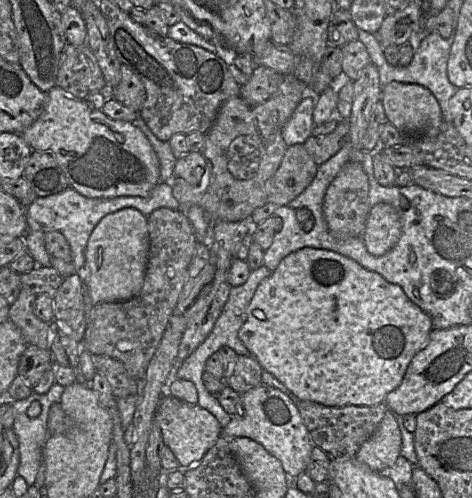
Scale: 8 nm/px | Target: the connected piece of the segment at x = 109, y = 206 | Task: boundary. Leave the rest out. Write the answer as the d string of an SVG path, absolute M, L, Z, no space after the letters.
M166 183L157 184L148 197L119 196L110 199L88 198L68 186L60 193L36 197L26 208L28 231L52 230L62 233L70 246L72 261L77 272L85 265L85 248L95 226L104 216L124 208L137 209L148 217L159 208L179 211L179 203L172 195L172 188Z

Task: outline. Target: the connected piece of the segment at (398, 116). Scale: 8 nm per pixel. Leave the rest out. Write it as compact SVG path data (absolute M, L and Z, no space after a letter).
M391 82L382 87L380 102L387 122L406 137L435 137L443 121L436 98L425 87L411 83Z

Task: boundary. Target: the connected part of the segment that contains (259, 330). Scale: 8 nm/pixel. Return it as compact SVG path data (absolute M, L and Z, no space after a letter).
M302 248L286 256L270 276L259 284L247 309L247 320L240 328L238 336L261 368L275 376L300 400L329 407L375 406L384 403L387 394L401 384L410 361L426 346L432 329L430 316L414 304L400 286L387 282L380 274L369 271L356 261L336 252Z

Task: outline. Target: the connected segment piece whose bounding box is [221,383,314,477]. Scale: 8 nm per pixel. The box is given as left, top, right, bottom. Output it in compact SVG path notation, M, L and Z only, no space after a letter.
M260 383L241 396L243 415L232 417L222 428L221 437L228 443L238 437L247 437L261 444L277 458L285 472L297 477L305 472L314 444L295 403L280 390Z

